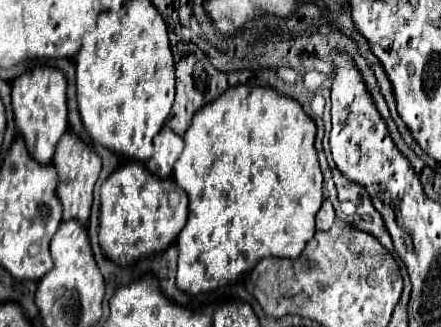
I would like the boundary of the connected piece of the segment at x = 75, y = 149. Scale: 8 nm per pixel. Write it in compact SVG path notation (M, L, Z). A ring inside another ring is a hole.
M64 133L56 153L54 153L54 167L58 171L58 195L62 199L62 207L64 207L64 221L76 219L82 225L86 225L88 217L90 217L90 207L92 207L92 189L98 181L100 175L100 157L84 143L80 141L78 135L74 133Z

